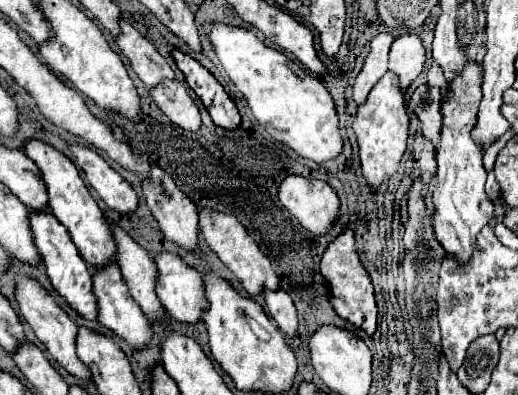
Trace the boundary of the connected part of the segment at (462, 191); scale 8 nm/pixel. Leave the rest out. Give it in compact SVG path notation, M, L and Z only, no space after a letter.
M467 62L465 70L453 80L453 84L449 84L449 92L445 94L447 102L443 104L443 128L441 128L441 148L437 152L437 176L439 176L439 186L433 192L433 226L435 226L435 236L441 242L441 246L445 248L445 252L453 254L453 258L457 258L459 264L469 262L469 258L473 256L473 244L477 244L477 234L481 232L483 226L487 226L491 222L493 214L493 202L487 198L483 186L485 186L485 178L487 172L483 168L483 150L481 146L477 146L471 138L471 128L477 122L477 110L479 110L479 102L481 102L481 68L477 66L477 62Z

